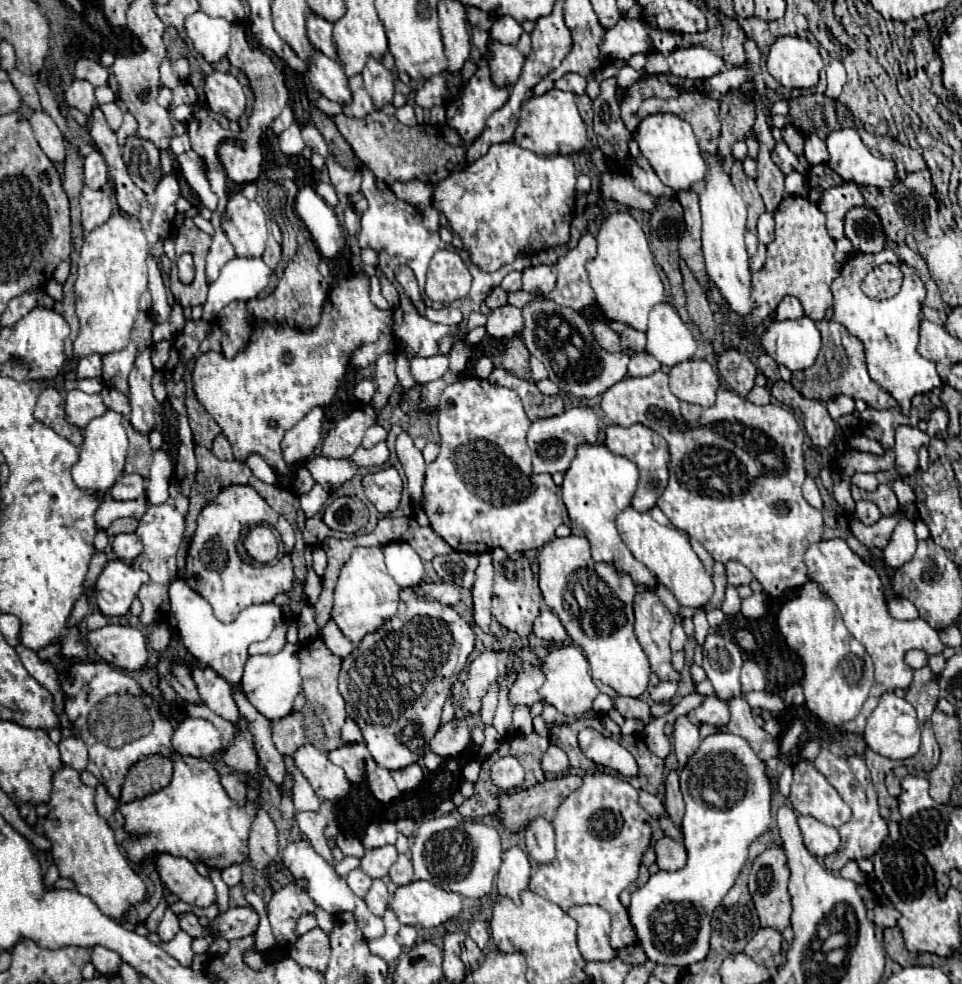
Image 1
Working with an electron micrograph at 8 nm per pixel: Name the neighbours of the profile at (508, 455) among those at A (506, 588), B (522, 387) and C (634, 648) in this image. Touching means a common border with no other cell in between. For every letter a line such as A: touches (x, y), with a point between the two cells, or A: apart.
A: touches (507, 551)
B: touches (516, 393)
C: touches (546, 543)

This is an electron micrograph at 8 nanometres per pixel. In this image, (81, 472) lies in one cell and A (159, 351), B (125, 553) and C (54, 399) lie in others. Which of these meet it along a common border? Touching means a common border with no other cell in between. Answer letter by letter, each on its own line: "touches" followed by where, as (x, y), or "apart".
A: apart
B: apart
C: touches (82, 437)

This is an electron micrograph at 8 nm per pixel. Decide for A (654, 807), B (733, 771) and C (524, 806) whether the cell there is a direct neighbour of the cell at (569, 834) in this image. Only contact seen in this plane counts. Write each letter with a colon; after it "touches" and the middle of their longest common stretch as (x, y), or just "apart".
A: touches (640, 805)
B: touches (634, 931)
C: touches (563, 799)

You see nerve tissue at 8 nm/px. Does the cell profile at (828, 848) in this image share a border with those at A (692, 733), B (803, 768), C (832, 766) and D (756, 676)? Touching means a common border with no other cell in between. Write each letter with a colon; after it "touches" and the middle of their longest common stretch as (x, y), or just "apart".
A: apart
B: touches (818, 819)
C: touches (839, 845)
D: apart

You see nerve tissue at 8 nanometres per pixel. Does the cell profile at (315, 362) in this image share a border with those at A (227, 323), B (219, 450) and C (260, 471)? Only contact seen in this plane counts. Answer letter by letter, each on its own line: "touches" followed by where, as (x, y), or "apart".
A: touches (239, 349)
B: touches (229, 444)
C: touches (264, 461)

